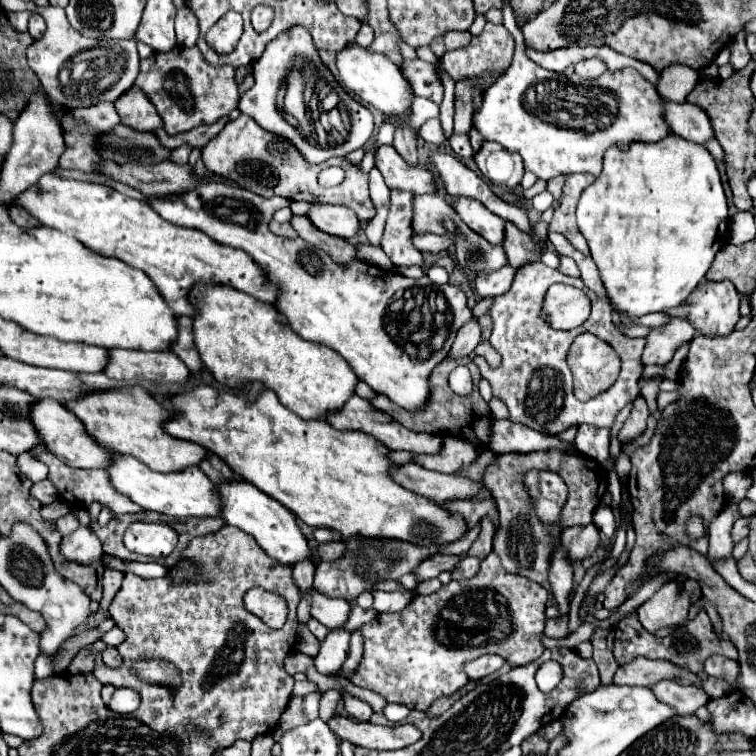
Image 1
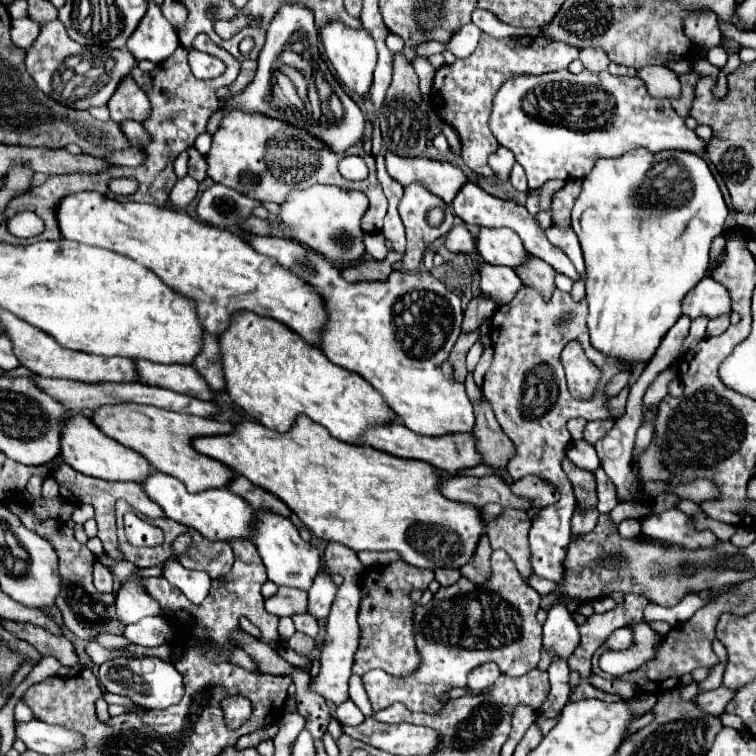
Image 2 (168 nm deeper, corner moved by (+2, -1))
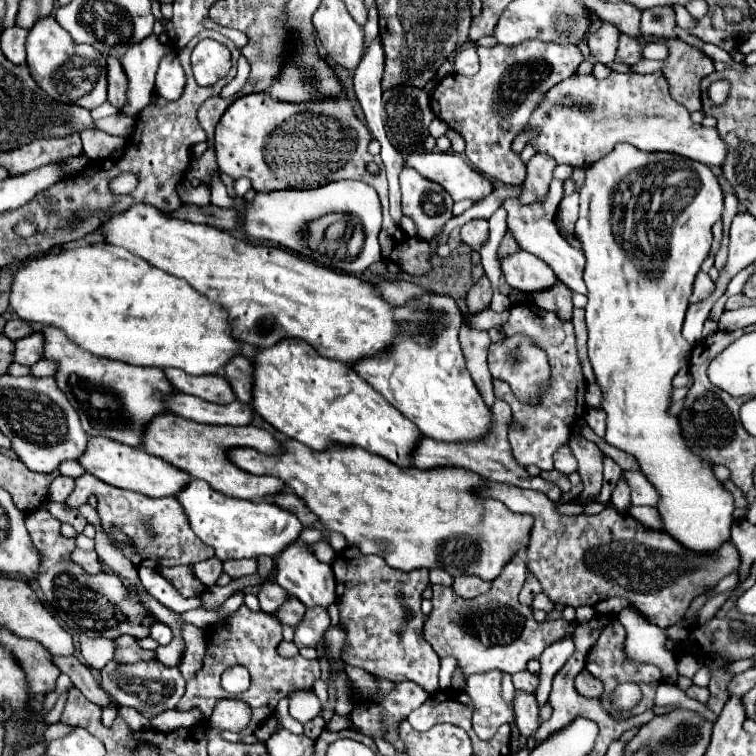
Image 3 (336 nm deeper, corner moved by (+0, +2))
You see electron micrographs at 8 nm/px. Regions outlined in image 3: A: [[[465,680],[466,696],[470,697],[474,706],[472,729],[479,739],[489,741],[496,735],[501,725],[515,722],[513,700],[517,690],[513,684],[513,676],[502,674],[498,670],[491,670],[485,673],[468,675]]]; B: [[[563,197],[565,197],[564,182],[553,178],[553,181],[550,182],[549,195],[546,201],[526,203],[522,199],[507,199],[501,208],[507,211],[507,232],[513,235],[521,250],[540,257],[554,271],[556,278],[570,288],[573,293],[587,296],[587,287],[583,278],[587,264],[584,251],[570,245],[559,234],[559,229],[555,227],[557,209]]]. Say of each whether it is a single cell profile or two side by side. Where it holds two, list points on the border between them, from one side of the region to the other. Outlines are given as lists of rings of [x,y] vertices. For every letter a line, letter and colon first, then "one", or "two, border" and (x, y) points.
A: two, border (503, 674), (500, 681), (501, 696), (512, 706)
B: one

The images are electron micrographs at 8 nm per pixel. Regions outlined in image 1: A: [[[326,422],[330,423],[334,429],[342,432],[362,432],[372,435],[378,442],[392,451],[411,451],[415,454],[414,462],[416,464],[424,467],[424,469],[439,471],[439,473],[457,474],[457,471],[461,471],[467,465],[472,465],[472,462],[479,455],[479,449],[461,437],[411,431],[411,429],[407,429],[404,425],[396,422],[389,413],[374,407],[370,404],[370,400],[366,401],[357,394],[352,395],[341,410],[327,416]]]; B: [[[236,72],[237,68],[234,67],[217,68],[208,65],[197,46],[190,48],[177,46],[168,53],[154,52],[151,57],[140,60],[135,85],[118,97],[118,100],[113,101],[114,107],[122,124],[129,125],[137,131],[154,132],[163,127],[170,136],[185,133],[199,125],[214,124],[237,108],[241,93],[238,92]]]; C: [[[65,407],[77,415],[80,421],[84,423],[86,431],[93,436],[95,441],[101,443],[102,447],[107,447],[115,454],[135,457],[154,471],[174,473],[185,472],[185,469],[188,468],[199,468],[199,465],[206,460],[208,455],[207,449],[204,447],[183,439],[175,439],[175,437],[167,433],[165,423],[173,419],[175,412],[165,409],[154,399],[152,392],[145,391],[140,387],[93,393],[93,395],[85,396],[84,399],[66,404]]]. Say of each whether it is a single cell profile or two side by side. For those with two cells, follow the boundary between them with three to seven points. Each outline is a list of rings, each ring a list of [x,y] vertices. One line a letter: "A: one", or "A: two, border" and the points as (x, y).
A: two, border (443, 436), (440, 451), (435, 455), (415, 454)
B: two, border (135, 85), (153, 104), (163, 126)
C: one

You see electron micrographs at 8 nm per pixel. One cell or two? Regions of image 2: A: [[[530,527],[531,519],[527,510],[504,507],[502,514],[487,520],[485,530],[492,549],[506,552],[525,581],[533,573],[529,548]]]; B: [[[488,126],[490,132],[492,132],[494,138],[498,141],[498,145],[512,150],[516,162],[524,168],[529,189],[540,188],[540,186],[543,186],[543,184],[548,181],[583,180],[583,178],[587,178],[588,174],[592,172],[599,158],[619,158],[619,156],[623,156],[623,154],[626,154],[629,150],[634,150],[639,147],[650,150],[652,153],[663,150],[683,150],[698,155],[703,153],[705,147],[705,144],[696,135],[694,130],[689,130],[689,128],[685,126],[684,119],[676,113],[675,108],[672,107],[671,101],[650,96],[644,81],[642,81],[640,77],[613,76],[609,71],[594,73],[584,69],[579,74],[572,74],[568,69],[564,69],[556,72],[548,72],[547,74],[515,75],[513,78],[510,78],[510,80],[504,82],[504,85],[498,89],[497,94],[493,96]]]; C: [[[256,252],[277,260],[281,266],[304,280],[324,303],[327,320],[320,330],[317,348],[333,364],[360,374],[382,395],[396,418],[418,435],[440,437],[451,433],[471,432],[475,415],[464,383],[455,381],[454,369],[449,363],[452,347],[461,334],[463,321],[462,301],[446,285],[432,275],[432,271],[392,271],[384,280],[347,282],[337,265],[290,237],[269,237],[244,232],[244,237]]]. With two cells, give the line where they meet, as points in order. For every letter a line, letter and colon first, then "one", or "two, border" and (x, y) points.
A: one
B: one
C: one

